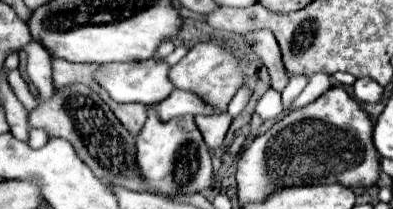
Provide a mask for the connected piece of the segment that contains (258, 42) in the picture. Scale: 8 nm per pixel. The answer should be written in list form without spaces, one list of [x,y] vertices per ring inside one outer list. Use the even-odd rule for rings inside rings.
[[[254,29],[244,35],[244,41],[254,51],[254,55],[260,57],[260,61],[266,65],[266,69],[270,73],[272,89],[282,91],[288,83],[288,73],[282,65],[280,47],[278,47],[274,33],[270,33],[268,29]]]

